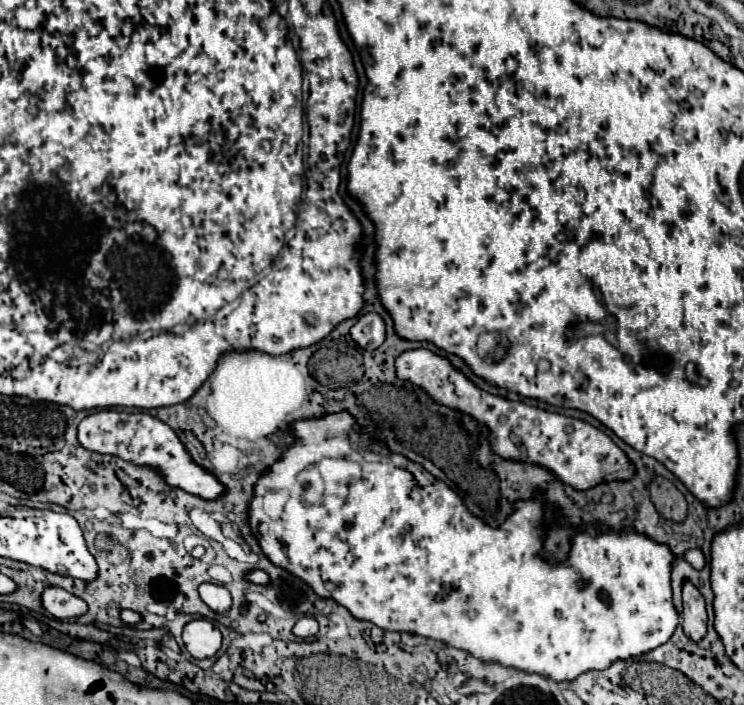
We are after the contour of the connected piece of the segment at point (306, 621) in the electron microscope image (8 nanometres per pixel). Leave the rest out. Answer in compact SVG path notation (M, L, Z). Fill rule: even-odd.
M302 617L300 621L296 621L292 633L294 633L296 637L302 637L302 639L312 637L312 635L318 633L318 621L316 621L314 617Z

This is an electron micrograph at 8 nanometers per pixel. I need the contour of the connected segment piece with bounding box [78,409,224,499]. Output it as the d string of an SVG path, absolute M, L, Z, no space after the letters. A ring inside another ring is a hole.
M114 409L96 411L80 421L78 441L82 447L90 451L118 455L136 465L150 465L164 475L170 487L180 487L192 495L200 495L204 499L216 499L224 491L224 487L216 481L214 475L206 473L192 461L192 457L180 443L178 435L166 423L148 413L126 413Z

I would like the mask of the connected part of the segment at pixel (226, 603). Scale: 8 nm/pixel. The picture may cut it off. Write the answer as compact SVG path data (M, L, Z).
M202 583L202 595L200 599L216 613L226 613L232 605L232 597L230 591L222 585L214 585L214 583Z

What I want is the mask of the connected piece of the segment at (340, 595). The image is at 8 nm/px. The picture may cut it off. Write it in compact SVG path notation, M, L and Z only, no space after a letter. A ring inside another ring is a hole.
M350 411L328 413L328 415L322 415L322 417L316 417L316 419L292 421L290 431L292 431L294 441L282 451L280 459L274 461L274 465L270 465L258 477L258 481L254 485L254 497L248 505L248 525L252 529L252 535L256 537L262 553L268 557L268 561L272 565L278 565L280 569L286 569L288 573L294 573L294 577L306 581L306 585L310 585L314 589L314 593L318 593L318 597L334 599L336 603L346 607L356 619L370 621L370 623L378 625L384 631L406 631L406 633L430 637L430 639L442 641L446 647L462 649L462 651L470 653L472 657L480 659L482 663L500 663L502 667L520 669L524 673L538 673L546 679L552 679L554 683L574 681L576 677L580 677L586 671L608 669L618 659L640 657L640 655L656 649L658 645L666 643L672 637L672 633L678 625L678 613L674 609L672 589L670 589L670 573L672 573L672 567L674 567L674 553L670 553L670 549L666 549L666 545L654 545L654 541L650 541L650 537L642 537L642 533L634 533L634 529L618 529L618 531L602 529L602 533L594 533L594 529L586 529L586 533L578 533L578 537L570 537L572 547L570 547L570 557L566 557L566 563L552 565L548 561L548 557L540 555L540 551L542 551L542 545L544 545L546 537L550 535L550 529L562 521L560 505L550 503L550 501L542 501L542 497L530 497L530 501L516 501L512 505L512 513L506 517L506 521L500 523L498 527L490 527L482 517L474 515L468 509L466 499L456 489L452 489L444 481L438 481L436 477L426 473L426 469L422 469L422 465L410 461L408 457L390 453L388 445L384 441L376 439L376 437L362 441L362 437L354 433L356 431L356 419ZM324 457L346 457L346 459L352 459L352 461L358 461L358 463L364 465L362 479L358 483L350 485L350 495L346 495L344 499L334 497L334 495L322 497L324 485L322 485L318 467L314 467L314 465ZM410 469L418 469L418 471L426 473L430 483L420 485ZM268 487L288 489L290 491L290 499L288 499L288 503L284 507L284 513L278 521L272 521L262 509L262 495L266 493ZM546 505L550 505L550 509L554 513L554 519L546 517L546 511L548 511Z

